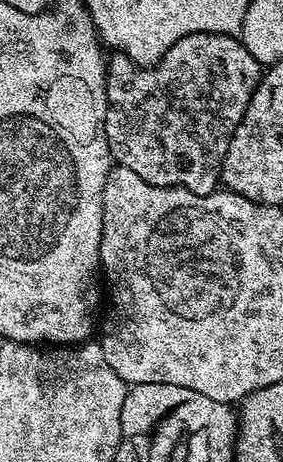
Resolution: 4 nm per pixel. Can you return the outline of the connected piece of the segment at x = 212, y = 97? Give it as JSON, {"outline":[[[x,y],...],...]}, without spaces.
{"outline":[[[193,34],[187,35],[175,44],[158,63],[152,66],[142,67],[135,63],[130,56],[124,53],[115,52],[106,59],[105,69],[107,72],[107,107],[105,108],[105,136],[107,137],[107,147],[111,149],[111,157],[116,163],[129,172],[137,172],[141,180],[145,180],[154,186],[181,186],[184,190],[192,190],[195,194],[214,194],[220,185],[222,176],[222,162],[226,158],[226,149],[229,148],[230,138],[234,130],[241,124],[242,117],[245,116],[246,108],[249,106],[250,98],[254,90],[258,87],[261,77],[261,65],[254,56],[246,50],[238,37],[221,34]]]}

